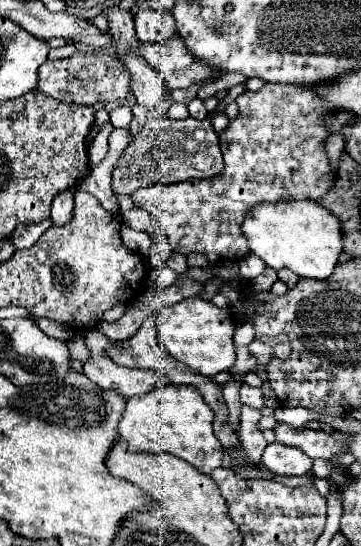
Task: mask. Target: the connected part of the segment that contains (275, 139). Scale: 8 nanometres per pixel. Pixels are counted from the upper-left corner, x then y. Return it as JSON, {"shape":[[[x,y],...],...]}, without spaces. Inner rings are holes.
{"shape":[[[266,83],[258,91],[244,91],[236,99],[240,113],[234,121],[230,121],[228,129],[220,133],[220,147],[224,153],[224,167],[220,175],[208,179],[190,179],[178,181],[170,185],[152,185],[138,189],[132,195],[136,207],[146,209],[158,225],[164,225],[172,251],[178,253],[204,253],[210,263],[220,259],[238,261],[248,255],[248,245],[244,235],[240,233],[240,221],[244,221],[244,213],[248,207],[262,201],[296,201],[296,199],[320,199],[332,187],[332,167],[324,153],[324,139],[328,131],[320,125],[320,117],[324,113],[332,113],[332,109],[324,109],[320,101],[312,101],[312,93],[300,85],[282,85],[282,83]]]}

